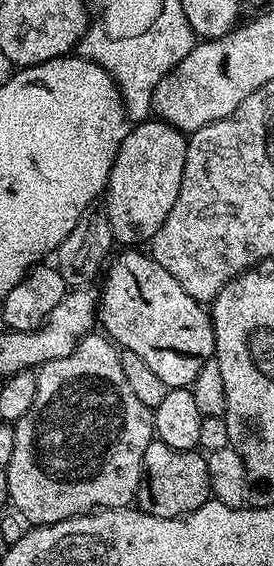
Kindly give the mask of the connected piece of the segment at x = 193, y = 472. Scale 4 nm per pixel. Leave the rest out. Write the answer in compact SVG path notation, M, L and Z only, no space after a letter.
M157 440L148 444L142 461L144 481L136 499L137 505L157 518L181 518L200 508L211 497L206 454L197 449L177 450Z

